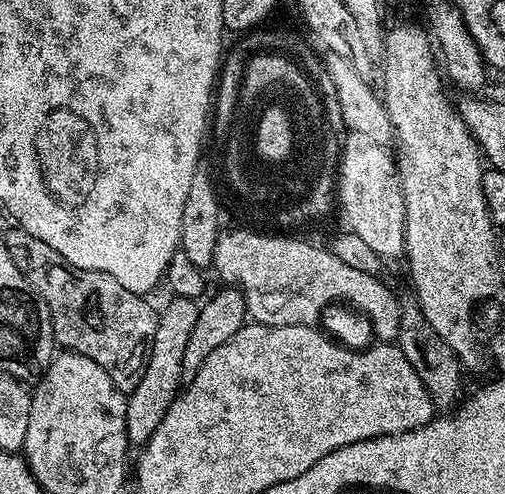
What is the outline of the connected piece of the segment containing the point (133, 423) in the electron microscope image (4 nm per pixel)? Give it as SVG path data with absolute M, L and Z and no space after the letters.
M173 296L171 302L161 310L153 338L152 349L148 359L148 366L140 384L127 396L125 409L125 431L131 446L141 447L151 439L164 415L171 407L178 391L183 386L184 352L188 347L188 340L192 337L193 326L199 317L199 302L195 299Z

